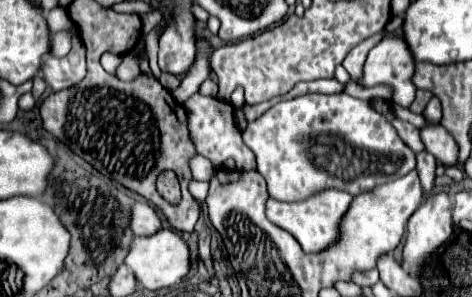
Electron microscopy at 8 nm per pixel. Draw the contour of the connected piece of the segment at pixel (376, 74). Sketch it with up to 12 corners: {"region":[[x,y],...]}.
{"region":[[386,34],[368,52],[362,86],[392,88],[408,108],[414,60],[404,38]]}

